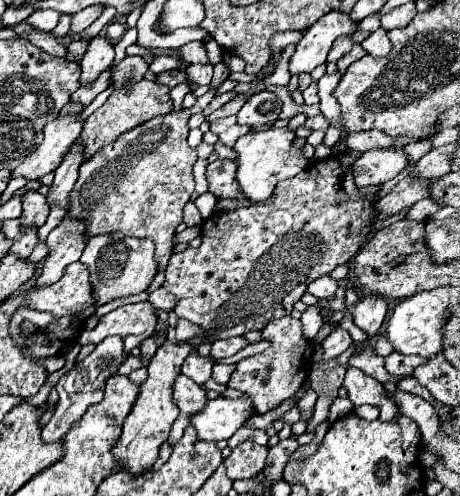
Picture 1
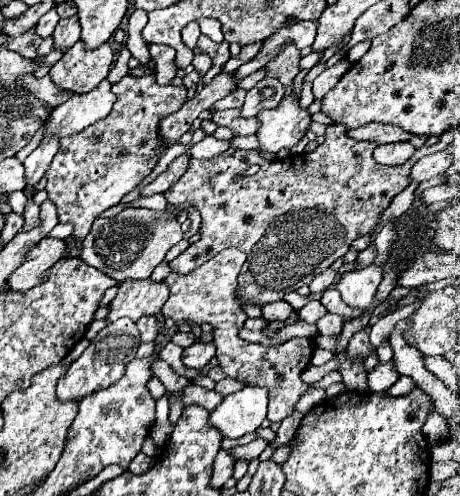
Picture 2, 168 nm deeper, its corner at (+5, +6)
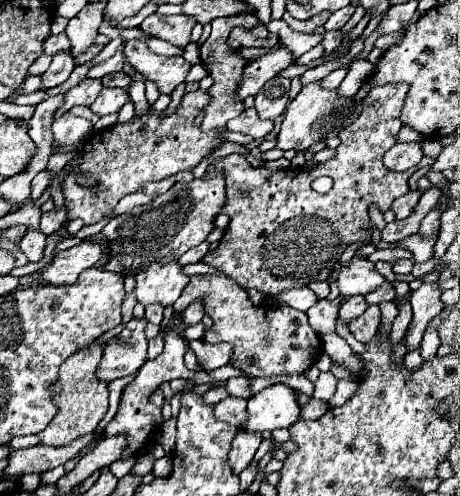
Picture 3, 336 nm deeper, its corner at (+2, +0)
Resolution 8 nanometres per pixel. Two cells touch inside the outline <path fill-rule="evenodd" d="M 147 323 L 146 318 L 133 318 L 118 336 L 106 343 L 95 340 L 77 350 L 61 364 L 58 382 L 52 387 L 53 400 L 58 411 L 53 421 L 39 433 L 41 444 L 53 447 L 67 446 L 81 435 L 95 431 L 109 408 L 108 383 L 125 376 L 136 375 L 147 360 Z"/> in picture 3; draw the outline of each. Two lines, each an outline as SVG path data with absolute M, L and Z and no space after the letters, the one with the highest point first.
M133 318L125 329L106 342L97 377L111 382L129 375L136 375L147 360L148 341L145 335L146 318Z
M95 340L92 344L77 350L61 364L58 382L52 387L53 400L57 404L58 411L53 421L49 422L45 430L39 433L41 444L53 447L67 446L81 435L95 431L99 422L107 414L109 408L108 383L101 381L96 374L105 345L105 342Z

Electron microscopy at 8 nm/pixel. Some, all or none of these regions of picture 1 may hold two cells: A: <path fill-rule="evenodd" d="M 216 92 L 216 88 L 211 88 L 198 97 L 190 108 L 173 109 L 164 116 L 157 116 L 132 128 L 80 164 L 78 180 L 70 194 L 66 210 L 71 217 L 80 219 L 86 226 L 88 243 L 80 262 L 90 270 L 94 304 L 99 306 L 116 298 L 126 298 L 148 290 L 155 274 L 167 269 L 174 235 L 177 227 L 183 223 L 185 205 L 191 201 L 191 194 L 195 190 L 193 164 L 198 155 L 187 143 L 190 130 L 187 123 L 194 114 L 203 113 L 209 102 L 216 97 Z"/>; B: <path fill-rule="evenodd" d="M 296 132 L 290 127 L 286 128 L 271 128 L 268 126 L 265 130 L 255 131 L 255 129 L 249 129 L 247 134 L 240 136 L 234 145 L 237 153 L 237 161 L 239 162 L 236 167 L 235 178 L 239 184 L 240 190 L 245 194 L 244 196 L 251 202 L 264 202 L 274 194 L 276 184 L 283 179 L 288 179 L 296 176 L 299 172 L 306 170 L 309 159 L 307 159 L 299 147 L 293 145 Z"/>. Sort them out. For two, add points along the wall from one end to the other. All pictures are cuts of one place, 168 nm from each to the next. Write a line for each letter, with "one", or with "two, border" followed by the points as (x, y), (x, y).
A: two, border (88, 239), (95, 234), (113, 232), (149, 238), (154, 244), (158, 270)
B: one

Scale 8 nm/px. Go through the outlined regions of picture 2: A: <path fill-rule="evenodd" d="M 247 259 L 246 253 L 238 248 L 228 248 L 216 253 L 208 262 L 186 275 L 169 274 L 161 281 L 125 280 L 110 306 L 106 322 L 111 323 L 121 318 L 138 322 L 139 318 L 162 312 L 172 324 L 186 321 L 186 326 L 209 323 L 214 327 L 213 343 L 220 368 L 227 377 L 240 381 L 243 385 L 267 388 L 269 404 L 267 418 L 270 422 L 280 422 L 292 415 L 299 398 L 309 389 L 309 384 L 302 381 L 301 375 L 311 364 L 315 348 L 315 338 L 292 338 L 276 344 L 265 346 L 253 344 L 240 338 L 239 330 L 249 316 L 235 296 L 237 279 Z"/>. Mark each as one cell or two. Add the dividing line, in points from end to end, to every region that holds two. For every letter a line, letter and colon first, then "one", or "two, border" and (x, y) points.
A: two, border (161, 280), (169, 291), (165, 302), (161, 306), (161, 311)

